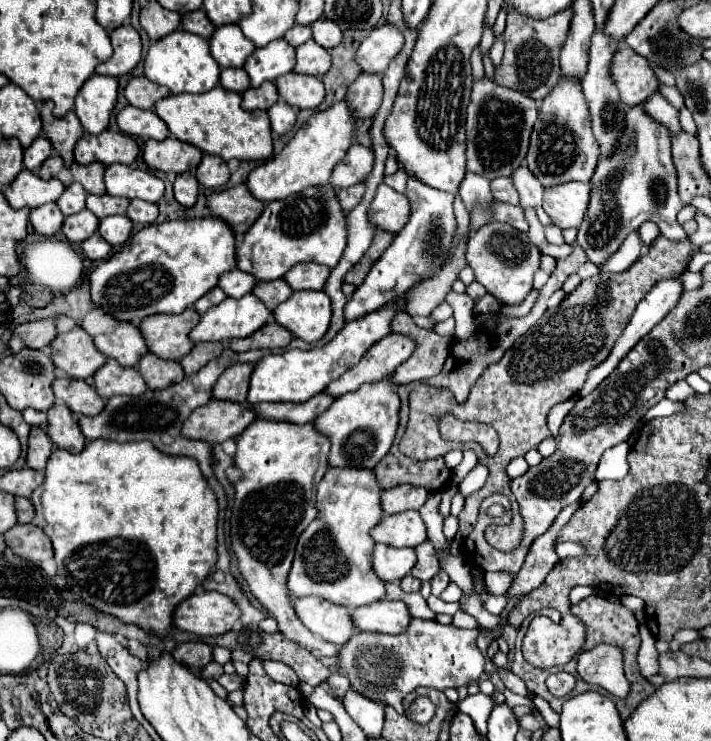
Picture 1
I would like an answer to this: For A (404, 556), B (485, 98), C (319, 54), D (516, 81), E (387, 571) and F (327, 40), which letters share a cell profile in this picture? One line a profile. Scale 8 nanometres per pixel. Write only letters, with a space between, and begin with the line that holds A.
A E
B
C
D
F

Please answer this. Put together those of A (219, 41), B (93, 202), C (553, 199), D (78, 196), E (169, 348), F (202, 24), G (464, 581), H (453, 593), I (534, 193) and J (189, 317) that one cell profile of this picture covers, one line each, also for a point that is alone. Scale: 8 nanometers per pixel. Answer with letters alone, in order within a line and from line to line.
A
B
C
D
E J
F
G
H
I

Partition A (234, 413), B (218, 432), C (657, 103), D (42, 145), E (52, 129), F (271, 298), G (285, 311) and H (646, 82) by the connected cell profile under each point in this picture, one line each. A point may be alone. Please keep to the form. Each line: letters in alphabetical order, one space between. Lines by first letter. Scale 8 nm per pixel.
A B
C
D
E
F
G
H

